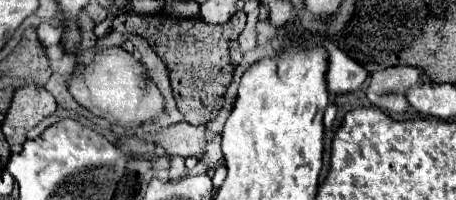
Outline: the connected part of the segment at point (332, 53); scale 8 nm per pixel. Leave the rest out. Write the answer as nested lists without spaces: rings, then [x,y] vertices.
[[[323,42],[327,50],[327,90],[329,94],[347,94],[361,88],[369,72],[353,62],[345,52],[341,52],[333,42]]]

